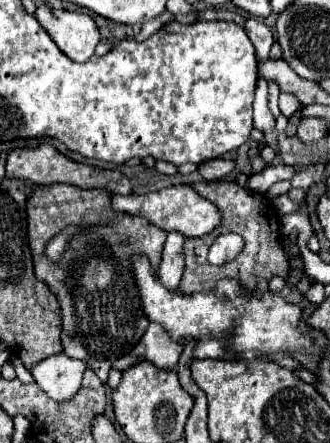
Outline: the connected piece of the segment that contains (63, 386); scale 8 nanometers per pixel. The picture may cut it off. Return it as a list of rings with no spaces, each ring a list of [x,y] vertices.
[[[61,352],[35,364],[29,372],[33,380],[39,384],[39,388],[47,392],[47,396],[61,402],[71,398],[75,390],[79,390],[85,368],[87,368],[85,362],[69,358],[67,354]]]

